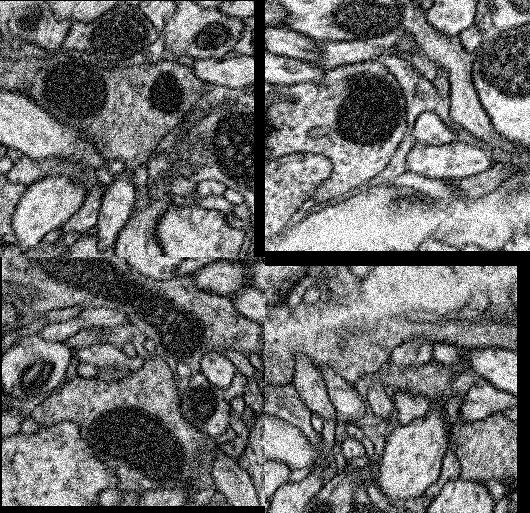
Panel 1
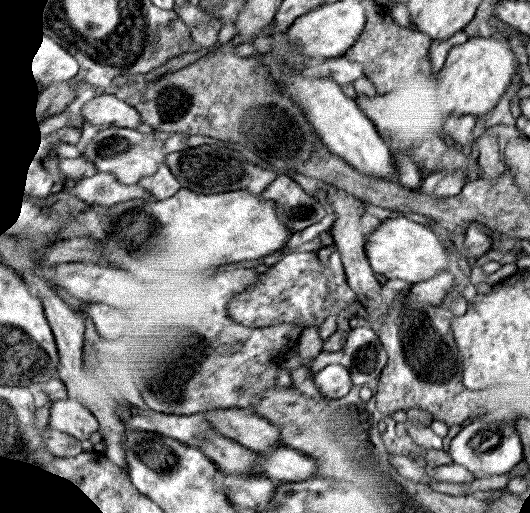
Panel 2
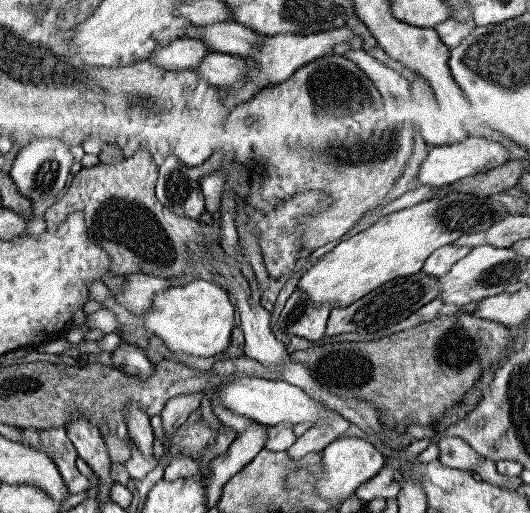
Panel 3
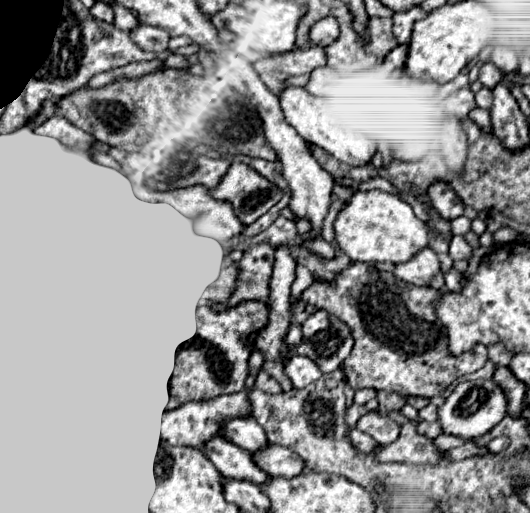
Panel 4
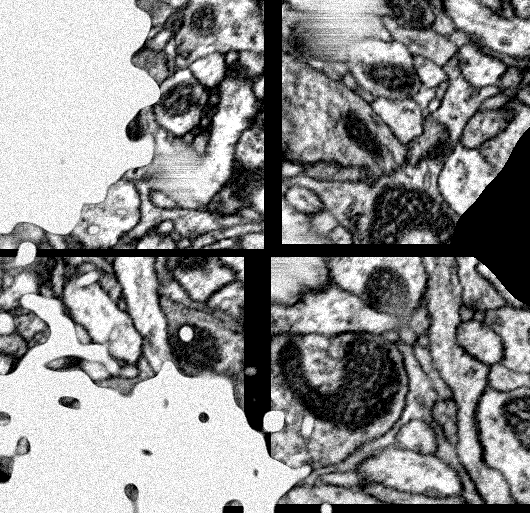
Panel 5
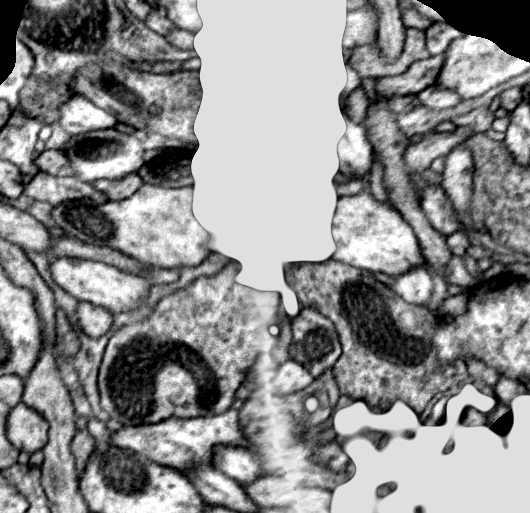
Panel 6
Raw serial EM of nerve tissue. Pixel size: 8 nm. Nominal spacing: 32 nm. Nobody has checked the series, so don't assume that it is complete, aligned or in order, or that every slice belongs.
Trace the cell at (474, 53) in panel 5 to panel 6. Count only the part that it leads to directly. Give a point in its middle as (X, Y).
(1, 176)

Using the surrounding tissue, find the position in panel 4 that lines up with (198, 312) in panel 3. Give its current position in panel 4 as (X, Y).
(372, 233)

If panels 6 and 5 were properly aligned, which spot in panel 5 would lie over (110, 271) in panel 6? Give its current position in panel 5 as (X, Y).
(392, 482)

